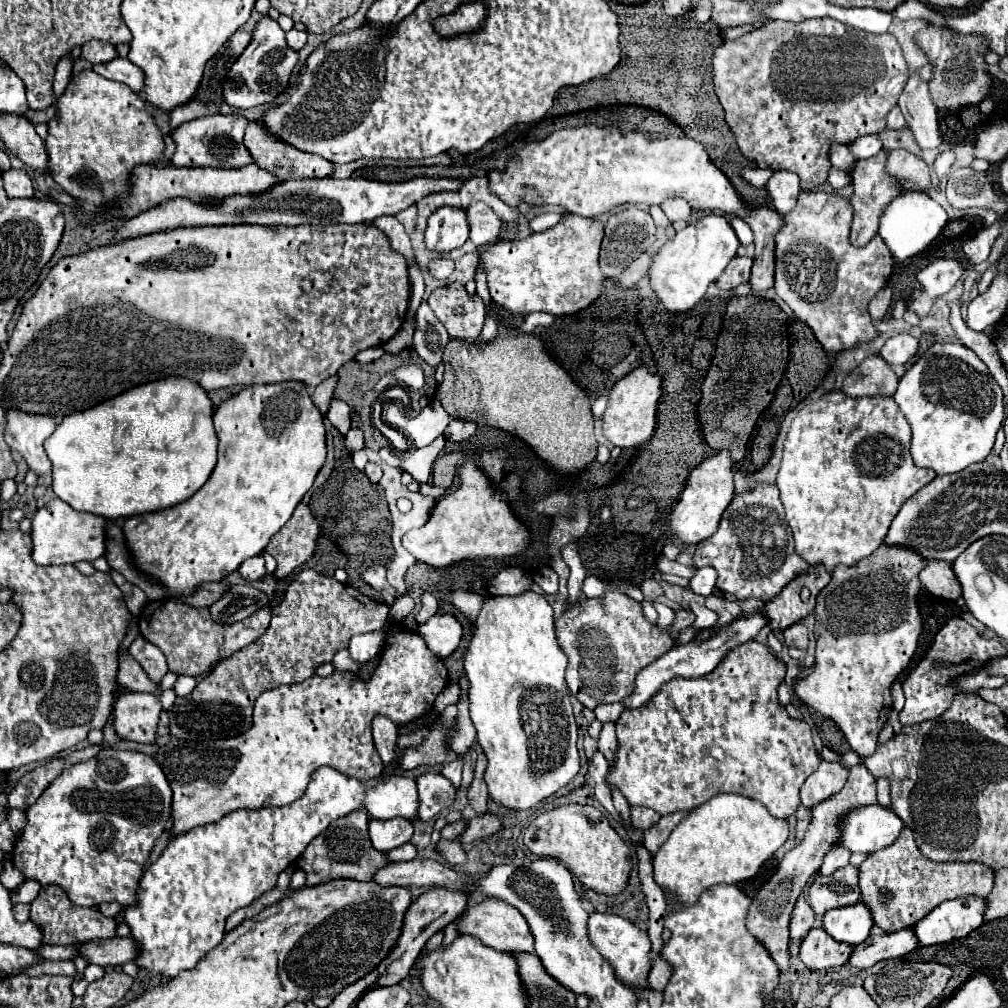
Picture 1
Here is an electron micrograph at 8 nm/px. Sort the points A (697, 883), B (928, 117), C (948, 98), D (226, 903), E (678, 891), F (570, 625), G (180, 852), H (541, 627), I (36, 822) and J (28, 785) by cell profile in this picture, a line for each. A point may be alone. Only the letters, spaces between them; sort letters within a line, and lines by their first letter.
A E
B
C
D G
F
H
I
J

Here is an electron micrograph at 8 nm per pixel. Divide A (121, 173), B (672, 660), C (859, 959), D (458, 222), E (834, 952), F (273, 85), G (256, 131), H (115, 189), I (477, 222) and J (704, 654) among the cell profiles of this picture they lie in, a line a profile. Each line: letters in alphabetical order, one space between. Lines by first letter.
A H
B J
C
D
E
F
G
I

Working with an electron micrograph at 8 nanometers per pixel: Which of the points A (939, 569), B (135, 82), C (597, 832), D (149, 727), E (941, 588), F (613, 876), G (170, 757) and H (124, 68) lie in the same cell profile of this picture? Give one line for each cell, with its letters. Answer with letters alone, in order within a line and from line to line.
A E
B H
C F
D
G

